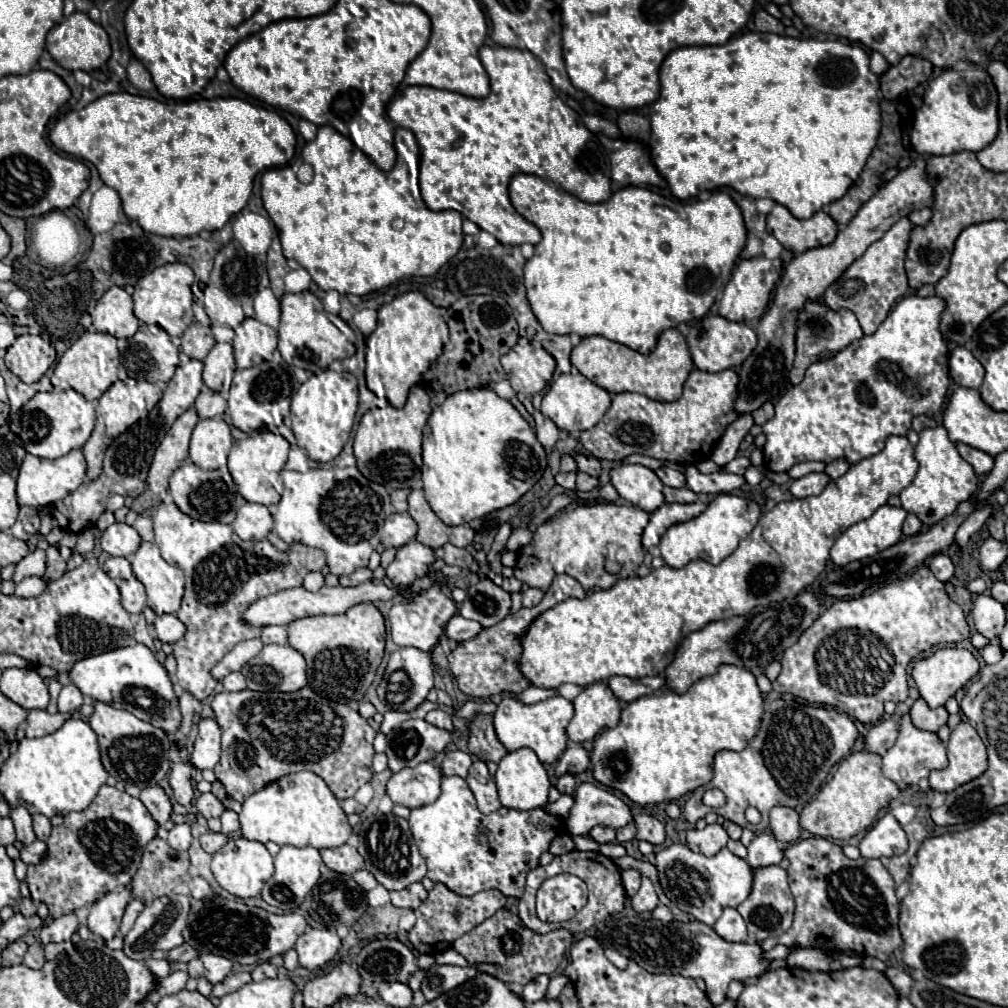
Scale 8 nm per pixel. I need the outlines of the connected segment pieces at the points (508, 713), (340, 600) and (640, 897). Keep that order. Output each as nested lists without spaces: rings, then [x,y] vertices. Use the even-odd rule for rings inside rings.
[[[555,695],[551,699],[545,699],[533,705],[523,705],[513,697],[505,697],[493,715],[493,725],[499,741],[507,751],[529,747],[535,751],[541,763],[555,763],[567,747],[565,727],[571,721],[571,717],[573,717],[573,705],[561,695]]]
[[[361,583],[357,587],[321,587],[317,593],[307,591],[305,587],[295,587],[295,589],[285,589],[279,591],[275,595],[269,597],[261,597],[257,601],[253,601],[245,613],[243,613],[243,623],[251,625],[251,627],[267,627],[267,625],[289,625],[295,619],[301,617],[309,617],[309,615],[335,615],[335,613],[345,613],[349,607],[357,605],[357,603],[365,603],[365,601],[387,601],[391,599],[395,593],[403,593],[403,589],[399,587],[387,587],[381,583]]]
[[[643,879],[641,889],[631,897],[631,907],[637,913],[643,913],[643,911],[653,911],[657,907],[657,903],[659,903],[659,899],[657,899],[651,879]]]

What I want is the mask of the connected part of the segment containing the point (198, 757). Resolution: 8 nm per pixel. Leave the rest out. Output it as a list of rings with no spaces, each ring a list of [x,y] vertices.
[[[203,719],[199,723],[199,735],[193,749],[193,765],[197,769],[213,769],[221,755],[221,733],[215,719]]]

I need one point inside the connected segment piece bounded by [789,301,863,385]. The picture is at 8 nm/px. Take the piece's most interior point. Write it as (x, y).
(820, 330)

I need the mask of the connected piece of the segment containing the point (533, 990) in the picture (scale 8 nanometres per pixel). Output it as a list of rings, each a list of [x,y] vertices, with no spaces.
[[[539,975],[539,977],[535,977],[533,981],[529,981],[529,983],[521,989],[519,997],[521,997],[525,1003],[539,1001],[539,999],[543,999],[547,985],[549,985],[549,977],[547,977],[547,975]]]

